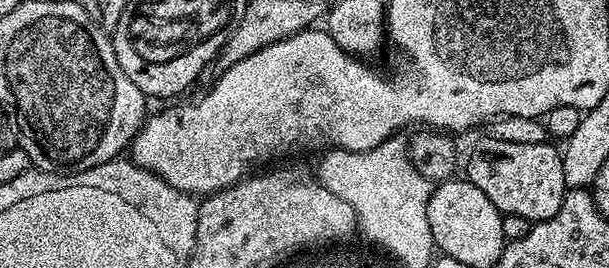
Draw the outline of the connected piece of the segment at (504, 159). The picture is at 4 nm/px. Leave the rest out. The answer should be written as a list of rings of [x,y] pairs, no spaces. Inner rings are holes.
[[[485,134],[481,141],[469,152],[469,161],[464,161],[464,175],[491,202],[506,216],[519,214],[519,218],[527,218],[531,222],[546,220],[551,218],[551,214],[559,211],[559,206],[563,206],[565,201],[566,187],[563,178],[564,166],[562,162],[562,153],[556,148],[553,149],[552,143],[546,142],[537,145],[528,145],[526,143],[514,143],[500,141],[490,134]]]

